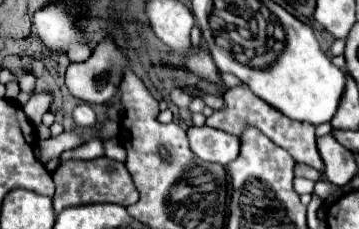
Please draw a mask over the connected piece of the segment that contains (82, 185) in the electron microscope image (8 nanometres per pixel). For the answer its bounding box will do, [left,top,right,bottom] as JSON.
[53,157,139,213]

